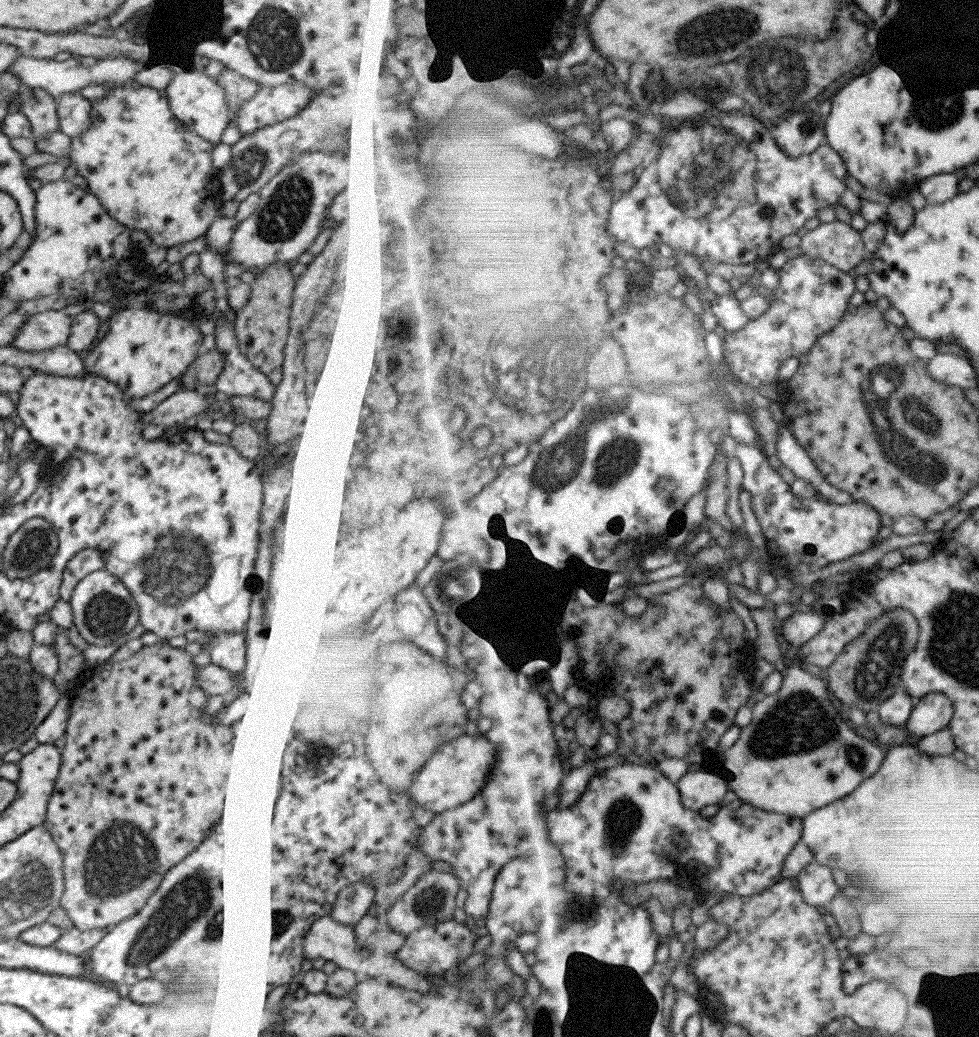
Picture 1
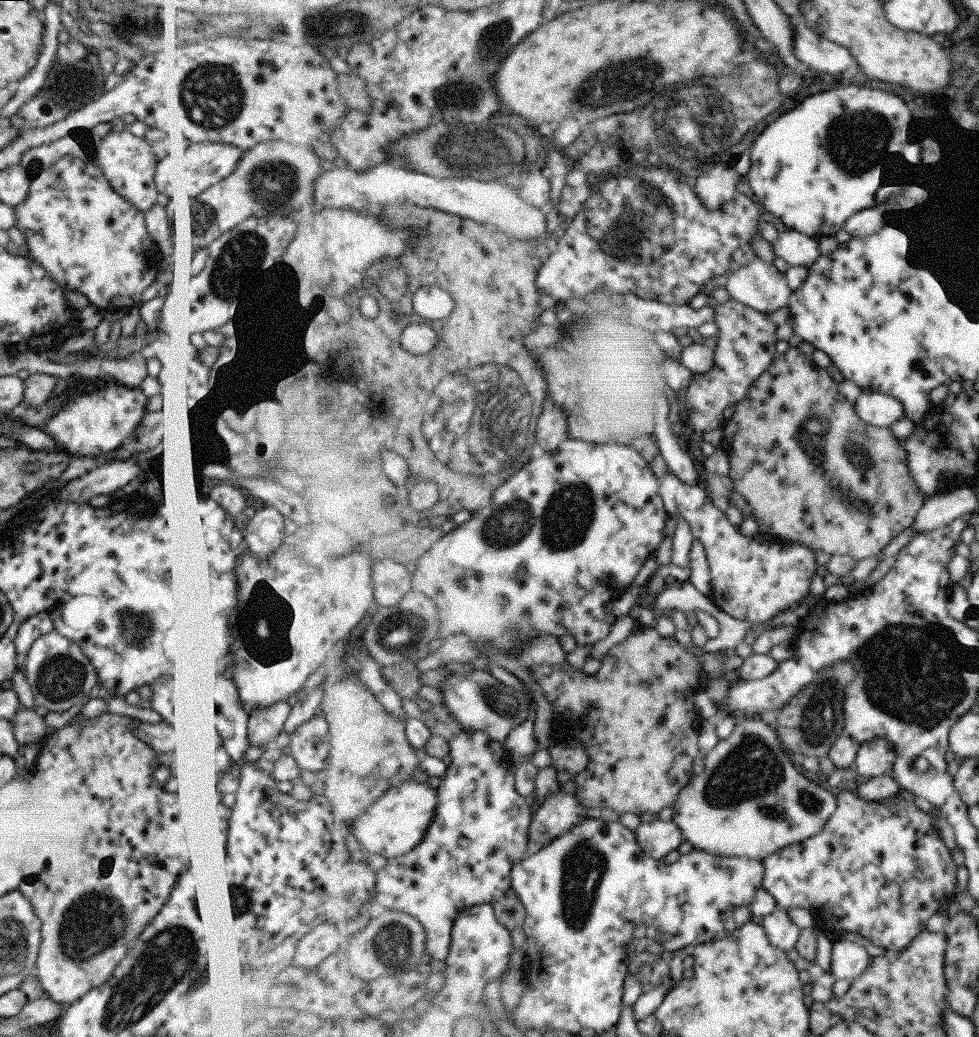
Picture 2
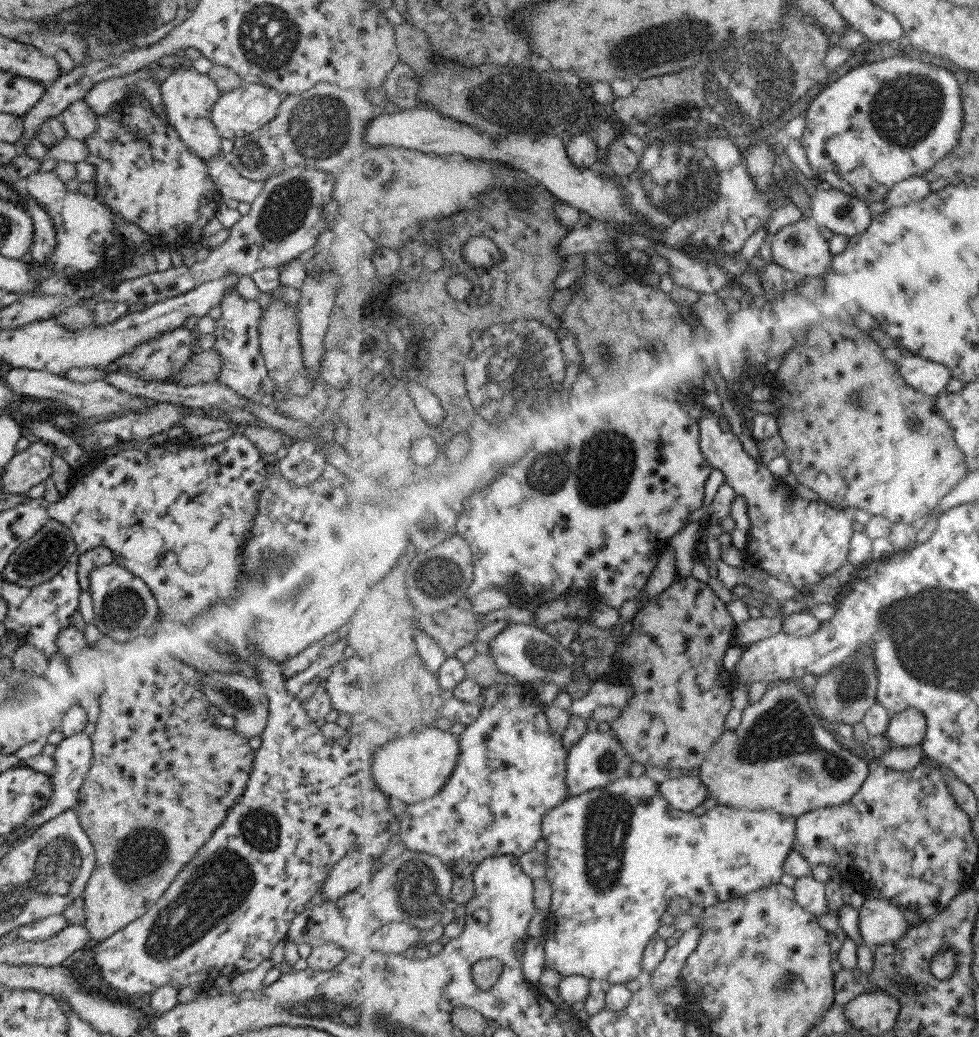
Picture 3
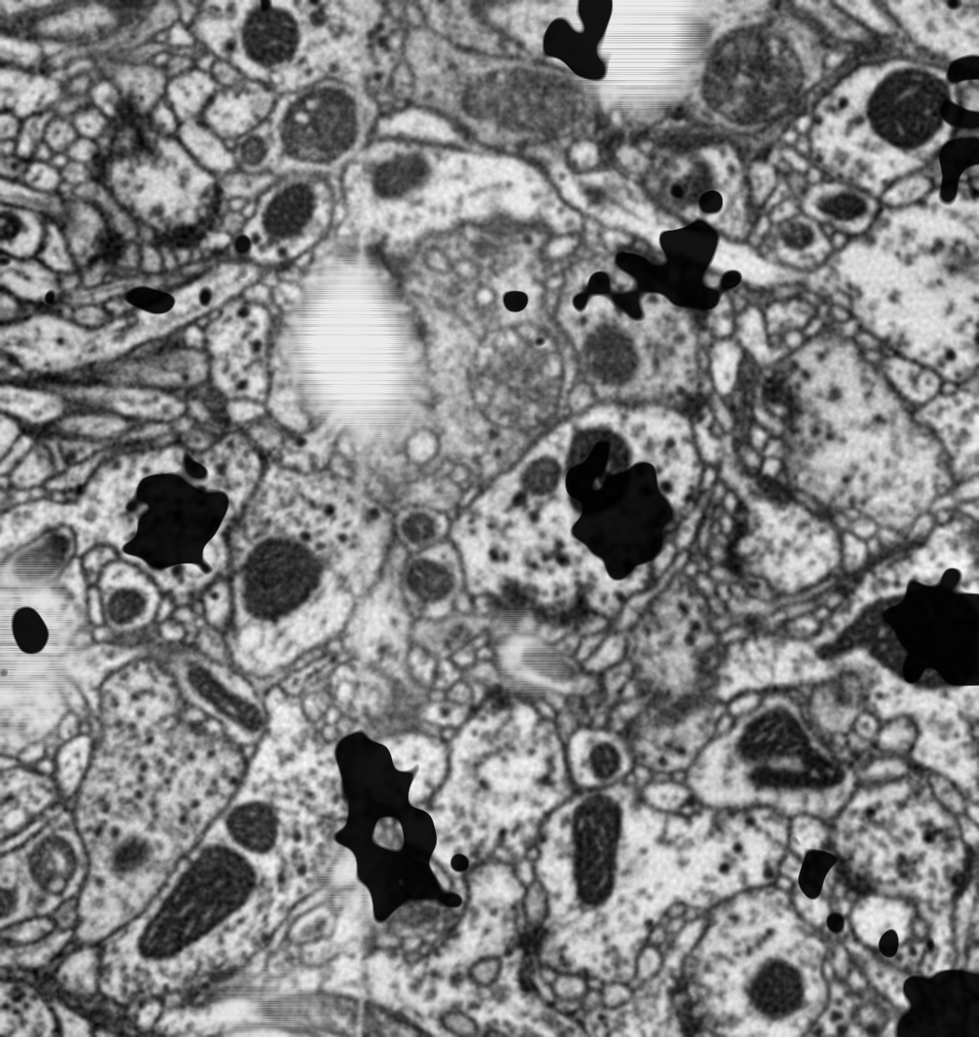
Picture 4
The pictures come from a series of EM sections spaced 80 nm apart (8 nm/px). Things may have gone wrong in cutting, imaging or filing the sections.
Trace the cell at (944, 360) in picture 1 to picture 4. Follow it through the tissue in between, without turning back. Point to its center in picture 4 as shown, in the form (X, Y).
(910, 379)

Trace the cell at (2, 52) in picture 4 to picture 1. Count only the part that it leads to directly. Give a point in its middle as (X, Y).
(72, 76)

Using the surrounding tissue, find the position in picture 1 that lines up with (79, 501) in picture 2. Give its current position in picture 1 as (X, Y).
(129, 437)

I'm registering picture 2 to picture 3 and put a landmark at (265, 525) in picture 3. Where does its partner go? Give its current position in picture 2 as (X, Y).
(237, 584)

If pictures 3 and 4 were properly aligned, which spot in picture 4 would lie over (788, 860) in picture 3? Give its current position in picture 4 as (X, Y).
(783, 863)

